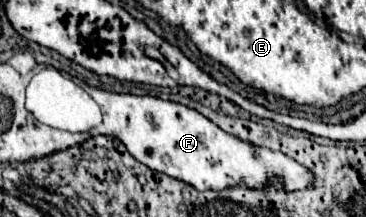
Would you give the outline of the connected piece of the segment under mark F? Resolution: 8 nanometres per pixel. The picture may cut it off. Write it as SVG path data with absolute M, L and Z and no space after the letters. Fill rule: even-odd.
M103 89L95 91L95 103L99 103L103 111L103 123L95 129L99 131L99 135L117 137L139 163L147 165L153 171L189 183L197 191L223 191L239 183L247 185L249 189L263 189L271 177L277 177L283 185L283 191L287 193L313 185L313 173L299 165L295 159L279 151L241 141L239 137L225 133L195 109L149 95L137 97L109 93Z

